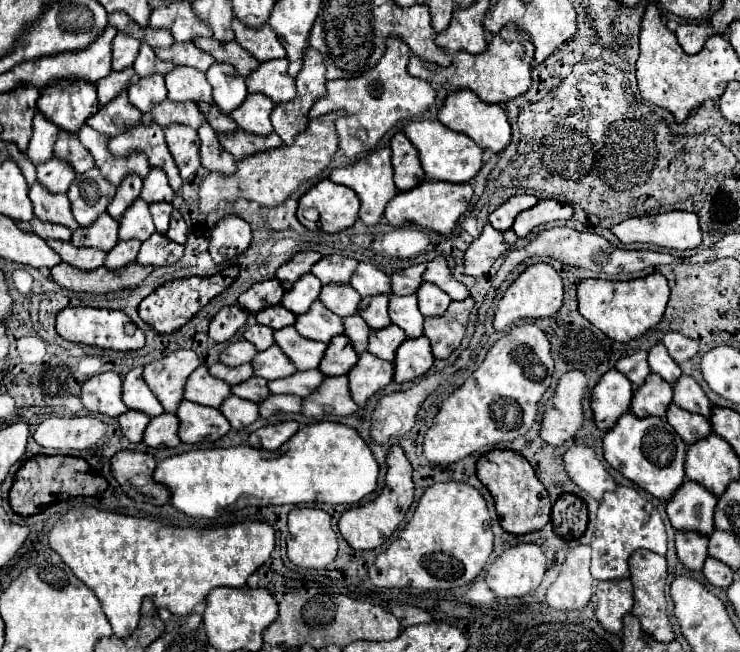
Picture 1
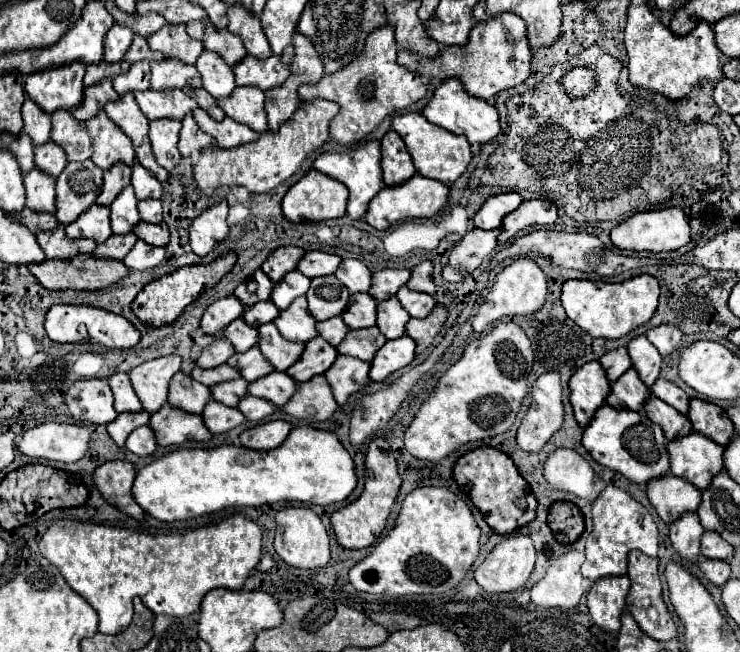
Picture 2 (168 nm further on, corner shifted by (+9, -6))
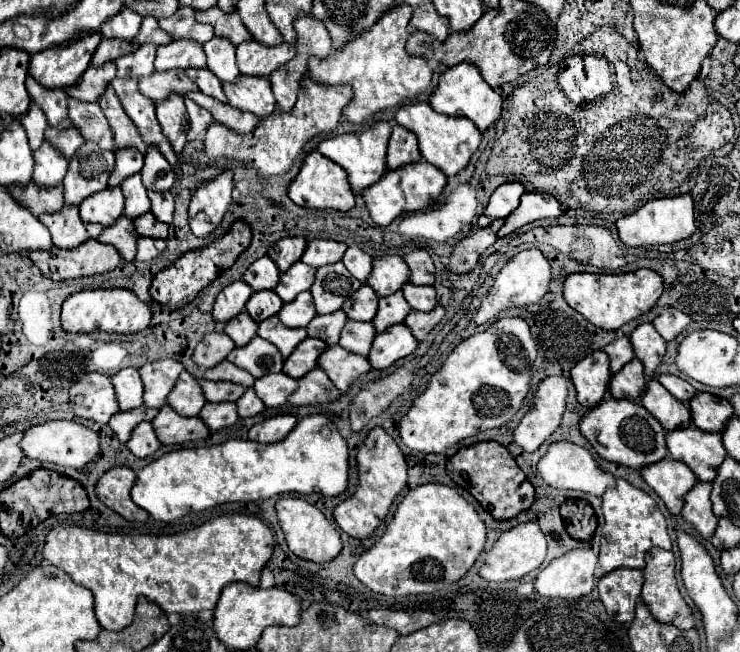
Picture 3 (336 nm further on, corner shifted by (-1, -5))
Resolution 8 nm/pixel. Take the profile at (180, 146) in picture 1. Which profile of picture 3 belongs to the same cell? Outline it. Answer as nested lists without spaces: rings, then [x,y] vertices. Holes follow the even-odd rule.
[[[173,95],[165,103],[157,103],[157,121],[163,129],[163,135],[169,139],[173,151],[181,155],[187,143],[185,135],[187,135],[187,125],[189,125],[183,97]]]

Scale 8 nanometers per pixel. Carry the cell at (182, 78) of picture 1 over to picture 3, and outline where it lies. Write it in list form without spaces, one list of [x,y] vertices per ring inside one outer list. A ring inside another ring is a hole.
[[[171,41],[169,45],[163,45],[157,49],[157,59],[155,59],[155,69],[159,73],[167,69],[205,69],[205,53],[203,47],[195,41]]]

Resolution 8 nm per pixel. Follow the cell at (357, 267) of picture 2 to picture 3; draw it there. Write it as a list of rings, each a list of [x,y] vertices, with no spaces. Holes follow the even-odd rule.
[[[349,247],[343,255],[343,265],[355,279],[359,279],[361,283],[367,283],[367,277],[371,275],[373,259],[367,253],[363,253],[359,247]]]

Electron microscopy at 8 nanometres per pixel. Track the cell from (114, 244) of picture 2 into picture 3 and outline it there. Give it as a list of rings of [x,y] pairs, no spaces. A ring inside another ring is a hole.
[[[119,217],[119,221],[115,225],[105,227],[103,233],[99,235],[99,241],[107,243],[107,245],[113,245],[125,261],[135,259],[137,239],[139,239],[139,235],[135,231],[135,225],[127,217]]]

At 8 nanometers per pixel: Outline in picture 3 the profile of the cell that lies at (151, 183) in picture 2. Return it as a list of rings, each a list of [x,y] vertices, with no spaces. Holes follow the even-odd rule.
[[[153,145],[149,147],[149,151],[145,155],[145,165],[141,169],[141,175],[143,175],[143,185],[149,191],[169,191],[175,181],[175,173],[173,173],[171,165],[159,153],[159,149]]]

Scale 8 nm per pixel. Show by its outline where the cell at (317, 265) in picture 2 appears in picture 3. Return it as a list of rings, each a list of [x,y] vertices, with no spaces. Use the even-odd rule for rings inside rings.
[[[313,239],[313,241],[309,241],[301,261],[319,269],[323,265],[341,261],[345,249],[347,249],[345,243],[337,243],[337,241],[329,241],[329,239]]]

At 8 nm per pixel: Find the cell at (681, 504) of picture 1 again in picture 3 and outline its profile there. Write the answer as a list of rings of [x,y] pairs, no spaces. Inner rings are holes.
[[[663,459],[651,467],[645,467],[641,469],[641,475],[673,515],[681,513],[685,505],[685,495],[697,483],[695,473],[691,473],[687,465],[675,459]]]

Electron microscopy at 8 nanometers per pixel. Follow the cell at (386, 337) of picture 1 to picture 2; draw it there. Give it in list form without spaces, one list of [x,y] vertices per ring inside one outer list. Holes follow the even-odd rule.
[[[377,326],[373,328],[361,328],[361,330],[349,330],[343,342],[337,346],[339,354],[349,354],[355,358],[361,358],[365,362],[373,360],[373,354],[387,342],[383,334],[379,334]]]

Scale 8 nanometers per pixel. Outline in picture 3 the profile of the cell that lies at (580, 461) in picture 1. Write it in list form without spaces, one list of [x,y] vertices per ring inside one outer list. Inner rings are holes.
[[[569,441],[551,443],[547,455],[537,463],[537,469],[543,477],[543,481],[555,489],[575,489],[575,491],[597,495],[597,497],[601,497],[609,487],[615,487],[615,481],[617,481],[611,473],[605,473],[597,465],[593,455],[585,447],[579,447]]]

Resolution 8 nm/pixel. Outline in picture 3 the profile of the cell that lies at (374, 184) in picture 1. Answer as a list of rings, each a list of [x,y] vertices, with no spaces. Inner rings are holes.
[[[389,121],[375,123],[375,125],[371,125],[369,129],[365,129],[363,133],[329,137],[329,139],[325,139],[325,141],[319,143],[317,151],[319,151],[321,155],[325,155],[327,159],[335,161],[337,165],[341,165],[341,167],[345,169],[347,177],[349,177],[349,183],[351,183],[353,193],[355,193],[355,195],[361,195],[367,187],[371,187],[375,181],[379,181],[379,179],[385,175],[385,171],[387,171],[385,153],[387,153],[391,129],[393,129],[393,123],[389,123]]]

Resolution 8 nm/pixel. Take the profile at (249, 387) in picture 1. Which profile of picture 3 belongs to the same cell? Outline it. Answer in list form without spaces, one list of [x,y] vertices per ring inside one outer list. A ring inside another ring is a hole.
[[[199,379],[205,399],[211,403],[221,403],[221,401],[237,401],[247,387],[243,385],[235,385],[229,381],[207,381],[207,379]]]

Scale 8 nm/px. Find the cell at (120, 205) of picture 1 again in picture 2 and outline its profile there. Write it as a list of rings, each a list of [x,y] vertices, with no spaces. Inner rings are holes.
[[[117,162],[105,172],[103,180],[105,180],[105,184],[101,188],[101,194],[97,196],[97,202],[101,206],[109,206],[115,200],[115,196],[131,182],[131,166]]]

